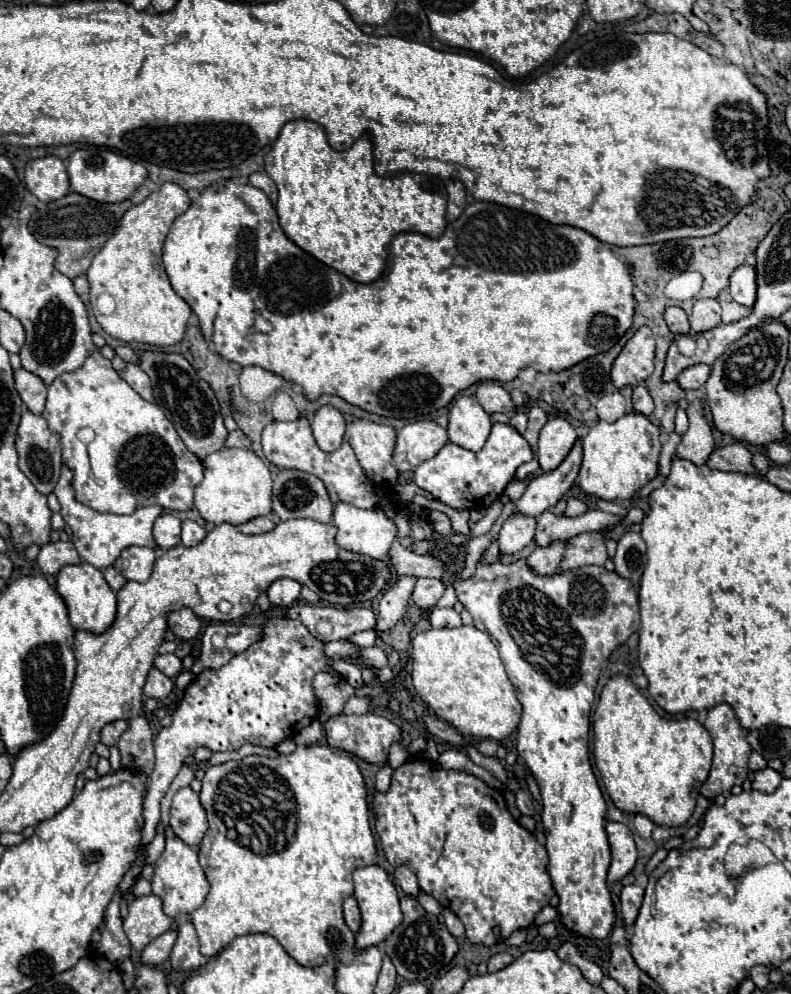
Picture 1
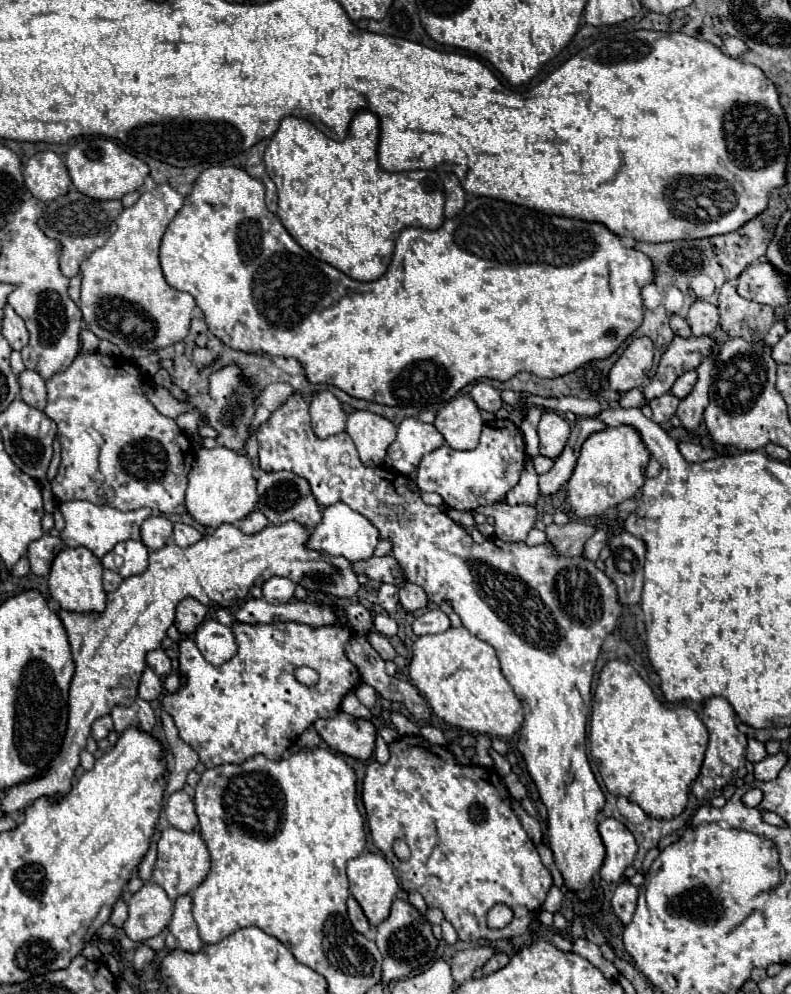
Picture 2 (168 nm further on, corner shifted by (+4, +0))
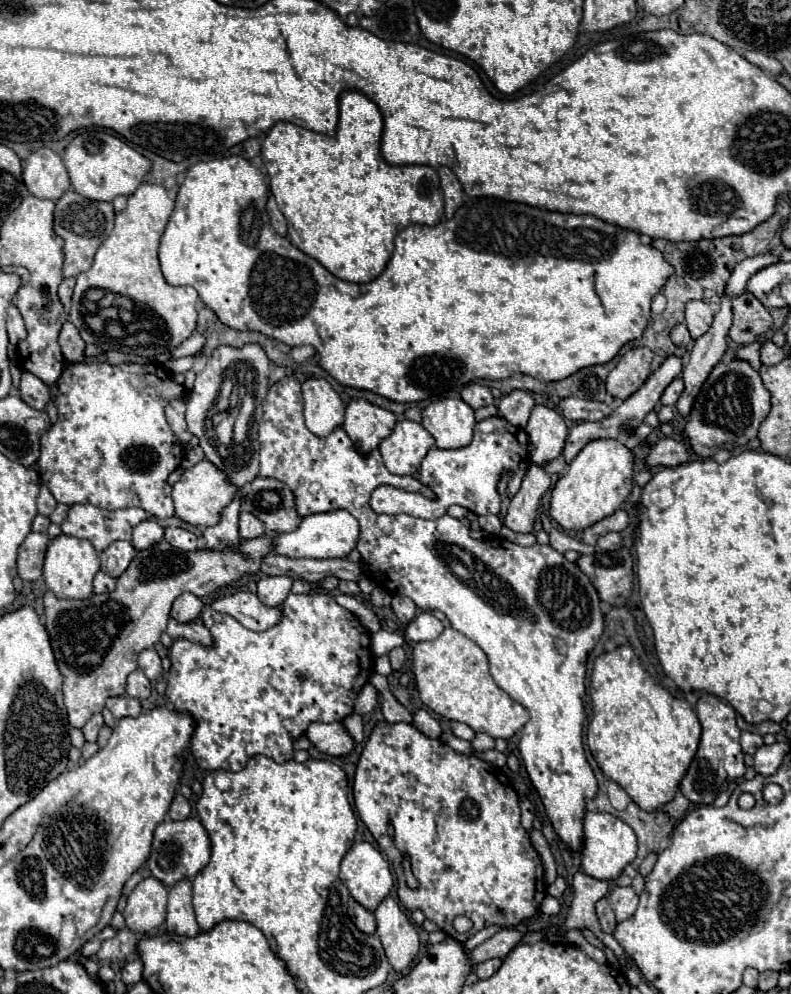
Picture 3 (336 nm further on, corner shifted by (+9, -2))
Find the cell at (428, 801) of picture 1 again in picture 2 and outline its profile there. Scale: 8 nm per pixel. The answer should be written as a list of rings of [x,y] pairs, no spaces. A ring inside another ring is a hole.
[[[400,737],[390,745],[390,761],[386,765],[376,761],[368,765],[362,801],[374,845],[394,865],[404,891],[418,891],[430,907],[442,909],[462,941],[496,941],[522,935],[538,915],[552,887],[552,875],[542,865],[532,839],[516,819],[510,807],[510,793],[500,785],[494,769],[458,765],[446,747],[430,745],[420,737]],[[394,839],[402,839],[410,847],[412,857],[408,861],[398,861],[392,848]],[[498,903],[514,911],[514,921],[504,929],[488,929],[486,913]]]

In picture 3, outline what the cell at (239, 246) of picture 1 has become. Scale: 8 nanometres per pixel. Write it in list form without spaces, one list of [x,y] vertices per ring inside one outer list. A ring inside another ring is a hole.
[[[239,155],[213,159],[213,161],[199,161],[199,163],[191,165],[185,173],[185,181],[179,187],[175,211],[173,211],[173,215],[167,223],[167,229],[161,237],[158,257],[161,271],[165,275],[165,281],[171,285],[193,285],[197,289],[199,297],[203,299],[203,303],[217,313],[221,323],[225,323],[233,329],[239,329],[239,331],[257,329],[263,335],[273,337],[275,341],[287,343],[289,347],[313,345],[321,357],[321,361],[319,361],[321,367],[335,381],[339,381],[341,385],[355,387],[355,389],[367,389],[367,391],[379,393],[379,395],[383,395],[391,401],[399,401],[399,403],[415,403],[415,401],[423,401],[429,397],[443,397],[445,393],[459,389],[459,385],[467,385],[469,381],[475,381],[475,379],[507,379],[513,373],[525,373],[525,375],[531,375],[539,381],[549,383],[549,381],[565,379],[583,367],[609,363],[625,343],[635,341],[643,335],[647,323],[651,321],[651,301],[663,289],[665,281],[675,271],[673,265],[663,257],[663,253],[651,245],[641,243],[639,233],[635,233],[635,231],[627,229],[627,235],[625,235],[623,227],[605,223],[593,215],[577,215],[577,219],[575,219],[575,215],[565,215],[565,213],[557,213],[557,211],[531,207],[525,203],[513,203],[513,201],[501,201],[495,197],[485,197],[485,199],[471,199],[471,201],[463,203],[461,209],[455,213],[455,217],[449,221],[441,221],[433,227],[425,227],[425,225],[405,227],[395,237],[395,251],[393,251],[387,267],[383,269],[383,273],[369,283],[349,283],[349,281],[341,281],[335,275],[331,275],[321,263],[317,263],[313,257],[299,251],[289,239],[277,235],[275,229],[271,229],[269,217],[265,213],[265,205],[267,205],[267,197],[269,197],[267,193],[269,193],[269,187],[265,183],[265,175],[261,173],[261,169],[257,169],[253,163],[249,163],[247,159],[243,159]]]

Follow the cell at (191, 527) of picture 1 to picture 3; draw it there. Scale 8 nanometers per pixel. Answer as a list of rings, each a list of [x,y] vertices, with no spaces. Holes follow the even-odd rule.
[[[165,529],[165,541],[169,541],[173,547],[181,551],[195,551],[197,549],[197,537],[191,531],[185,529]]]

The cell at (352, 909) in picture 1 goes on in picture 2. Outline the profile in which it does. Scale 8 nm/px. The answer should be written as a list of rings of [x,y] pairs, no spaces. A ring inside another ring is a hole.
[[[348,897],[348,917],[350,917],[350,923],[352,927],[358,931],[358,933],[368,933],[370,931],[370,925],[368,925],[368,919],[364,915],[364,911],[360,909],[360,905],[356,903],[354,897]]]

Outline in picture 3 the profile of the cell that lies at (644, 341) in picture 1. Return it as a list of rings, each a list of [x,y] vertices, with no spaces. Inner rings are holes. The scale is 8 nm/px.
[[[647,347],[627,351],[607,377],[607,393],[621,401],[635,393],[651,375],[651,359],[653,353]]]

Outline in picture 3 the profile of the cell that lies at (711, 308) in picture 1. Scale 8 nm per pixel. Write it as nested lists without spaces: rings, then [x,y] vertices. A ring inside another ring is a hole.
[[[689,301],[685,307],[685,319],[687,319],[687,329],[693,339],[699,339],[705,335],[713,323],[713,311],[705,301]]]

